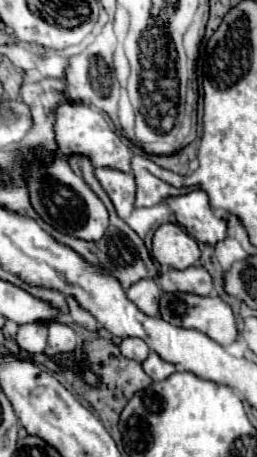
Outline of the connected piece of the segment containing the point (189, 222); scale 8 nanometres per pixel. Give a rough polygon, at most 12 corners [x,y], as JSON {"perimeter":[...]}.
{"perimeter":[[203,190],[169,198],[167,206],[197,242],[227,238]]}

